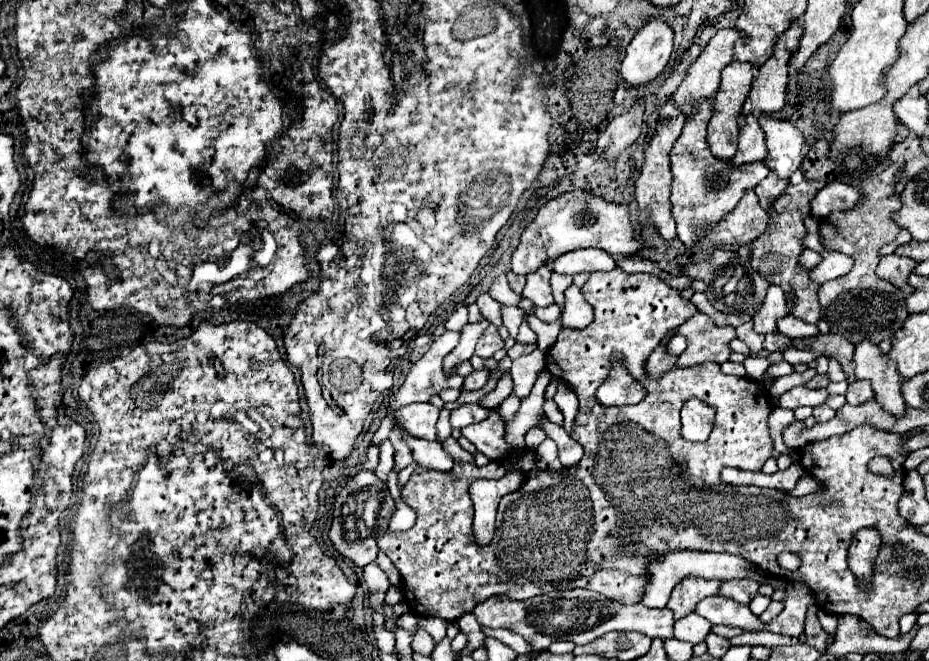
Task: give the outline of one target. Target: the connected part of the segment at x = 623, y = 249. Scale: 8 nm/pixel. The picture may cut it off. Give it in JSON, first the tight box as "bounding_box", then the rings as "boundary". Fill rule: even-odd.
{"bounding_box":[512,190,642,276],"boundary":[[[582,190],[562,194],[546,202],[534,222],[520,236],[520,244],[512,254],[512,272],[526,276],[530,272],[536,272],[540,266],[550,264],[558,256],[580,248],[600,248],[610,256],[630,256],[640,250],[642,244],[634,240],[634,228],[628,216],[628,206],[606,202],[604,198],[596,198]]]}

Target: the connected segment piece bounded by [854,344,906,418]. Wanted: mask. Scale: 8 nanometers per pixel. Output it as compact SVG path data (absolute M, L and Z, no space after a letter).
M858 344L854 352L856 380L868 380L876 392L876 402L882 410L894 418L906 414L906 404L900 390L900 376L896 376L896 364L888 356L880 354L874 344Z

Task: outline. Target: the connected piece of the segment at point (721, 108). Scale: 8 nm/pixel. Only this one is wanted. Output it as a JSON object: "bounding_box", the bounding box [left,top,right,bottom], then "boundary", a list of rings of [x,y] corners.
{"bounding_box":[708,62,752,162],"boundary":[[[730,62],[722,70],[722,82],[714,96],[714,114],[708,122],[708,146],[714,158],[722,162],[730,162],[736,154],[736,142],[738,142],[738,118],[742,112],[742,104],[750,94],[752,84],[752,64],[748,62]]]}

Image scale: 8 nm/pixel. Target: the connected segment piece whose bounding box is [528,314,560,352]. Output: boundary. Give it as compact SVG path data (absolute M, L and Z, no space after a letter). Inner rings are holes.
M532 314L532 316L528 316L528 324L536 332L536 336L538 336L538 348L542 352L546 352L548 348L552 348L552 344L556 342L556 336L560 332L560 320L556 320L554 324L546 324L546 322L538 320Z

